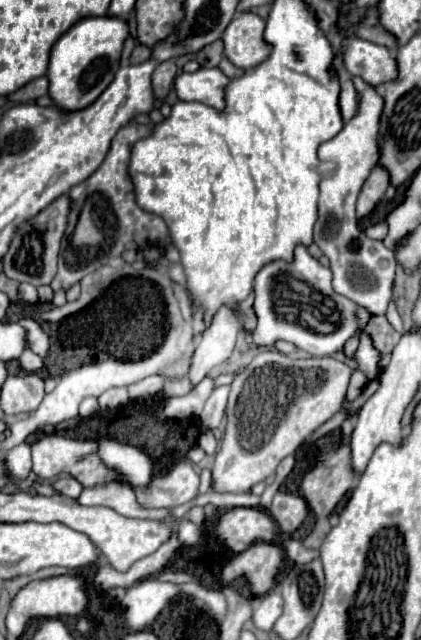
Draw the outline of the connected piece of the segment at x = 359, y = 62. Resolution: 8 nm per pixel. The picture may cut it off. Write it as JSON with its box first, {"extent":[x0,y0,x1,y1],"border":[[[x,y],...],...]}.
{"extent":[342,36,396,86],"border":[[[358,36],[344,38],[342,58],[352,76],[360,76],[372,86],[380,86],[396,78],[396,58],[386,46],[372,44]]]}

